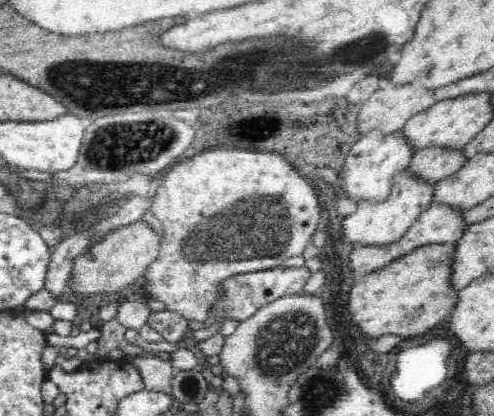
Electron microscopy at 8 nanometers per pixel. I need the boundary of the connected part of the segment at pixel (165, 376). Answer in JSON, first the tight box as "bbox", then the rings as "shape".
{"bbox":[130,353,176,391],"shape":[[[151,353],[133,356],[130,357],[130,360],[141,371],[143,388],[146,391],[169,390],[169,386],[176,372],[171,362],[155,357]]]}

